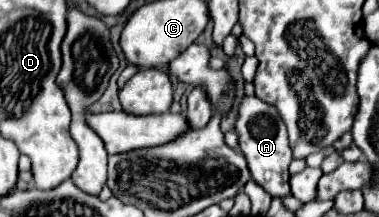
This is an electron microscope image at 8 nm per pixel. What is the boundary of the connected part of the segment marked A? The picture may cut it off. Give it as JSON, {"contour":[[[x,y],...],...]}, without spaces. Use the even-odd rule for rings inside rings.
{"contour":[[[244,98],[242,106],[240,106],[240,118],[236,122],[236,130],[240,136],[240,148],[248,160],[248,168],[252,172],[252,178],[272,196],[278,194],[282,198],[292,196],[290,192],[290,174],[288,174],[288,166],[292,162],[292,150],[288,144],[288,130],[286,124],[282,120],[282,116],[278,114],[278,110],[266,102],[262,102],[260,98]]]}

